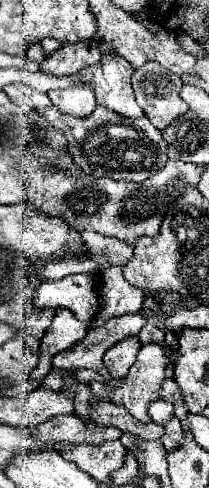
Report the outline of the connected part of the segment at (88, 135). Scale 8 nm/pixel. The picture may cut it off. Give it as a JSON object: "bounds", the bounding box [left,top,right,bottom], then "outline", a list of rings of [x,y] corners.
{"bounds":[42,106,168,182],"outline":[[[96,106],[96,110],[86,118],[62,114],[58,108],[42,110],[42,116],[54,128],[64,132],[64,136],[68,138],[70,156],[74,158],[76,166],[80,166],[90,176],[108,176],[112,180],[144,182],[160,168],[164,168],[164,164],[168,162],[162,132],[154,128],[146,116],[126,118],[114,114],[104,106]]]}

